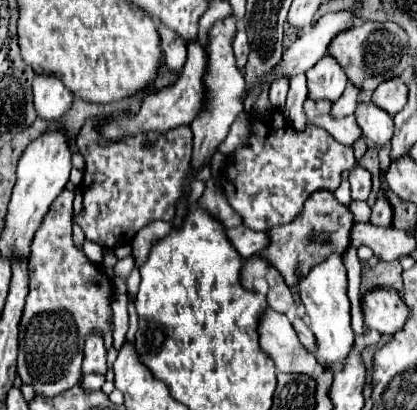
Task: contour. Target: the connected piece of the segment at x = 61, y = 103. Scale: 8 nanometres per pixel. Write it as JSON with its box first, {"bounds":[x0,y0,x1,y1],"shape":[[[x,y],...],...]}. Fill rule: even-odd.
{"bounds":[34,75,72,121],"shape":[[[36,75],[34,77],[34,109],[38,111],[40,119],[46,121],[60,121],[72,107],[72,95],[66,91],[60,79],[46,79]]]}

